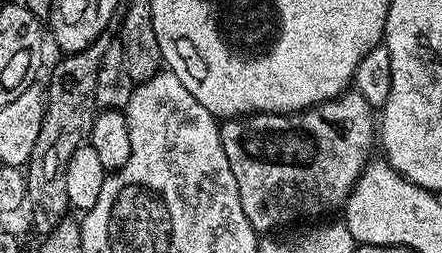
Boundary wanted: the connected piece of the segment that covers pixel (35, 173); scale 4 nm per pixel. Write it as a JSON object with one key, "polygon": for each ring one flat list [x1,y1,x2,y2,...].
{"polygon":[[108,34,100,35,95,42,87,45,82,51,68,52,53,67,49,75,49,87,45,96,45,116,39,129,39,137,35,141,35,149,31,149,31,157,25,171,25,201,29,219,44,237,55,229,70,214,67,201,67,165,71,161,71,153,79,149,88,140,93,118,99,110,95,97,95,85,99,81,99,65,103,65,103,53,107,53,107,45,111,39]]}

